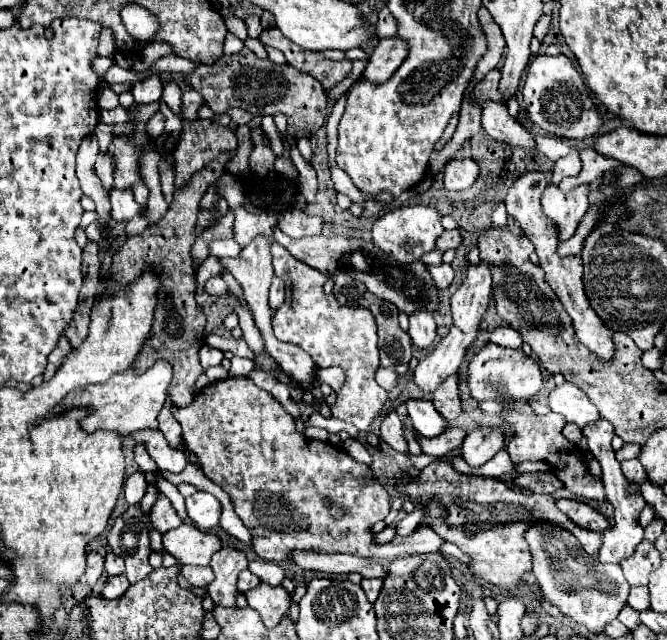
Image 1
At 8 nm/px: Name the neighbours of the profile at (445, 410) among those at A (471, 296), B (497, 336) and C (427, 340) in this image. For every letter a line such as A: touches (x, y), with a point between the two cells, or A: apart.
A: touches (442, 382)
B: apart
C: apart

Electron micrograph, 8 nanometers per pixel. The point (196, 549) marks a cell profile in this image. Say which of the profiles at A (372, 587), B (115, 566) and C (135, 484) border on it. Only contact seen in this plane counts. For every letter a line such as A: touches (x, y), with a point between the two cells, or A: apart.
A: apart
B: apart
C: apart

